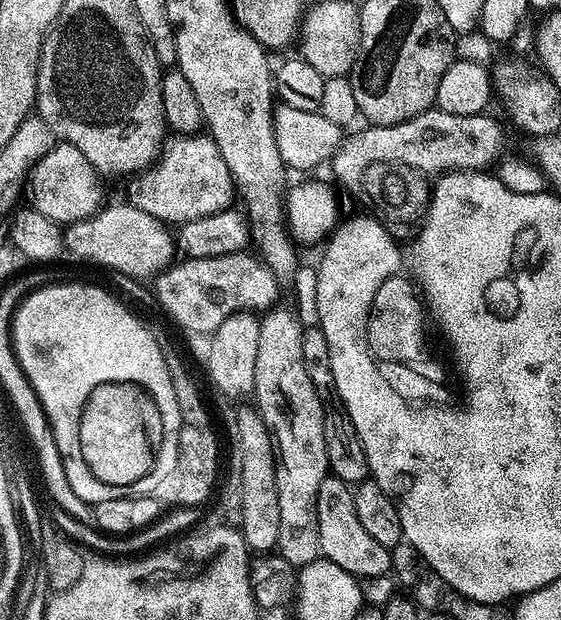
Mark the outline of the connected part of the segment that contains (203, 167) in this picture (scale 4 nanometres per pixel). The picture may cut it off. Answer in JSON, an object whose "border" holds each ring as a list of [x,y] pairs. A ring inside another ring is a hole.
{"border":[[[204,132],[195,136],[173,137],[165,145],[155,165],[143,171],[135,182],[131,205],[137,206],[142,212],[150,212],[150,216],[165,224],[198,220],[233,205],[232,173],[226,160],[222,160],[222,152],[218,152],[216,141]]]}

